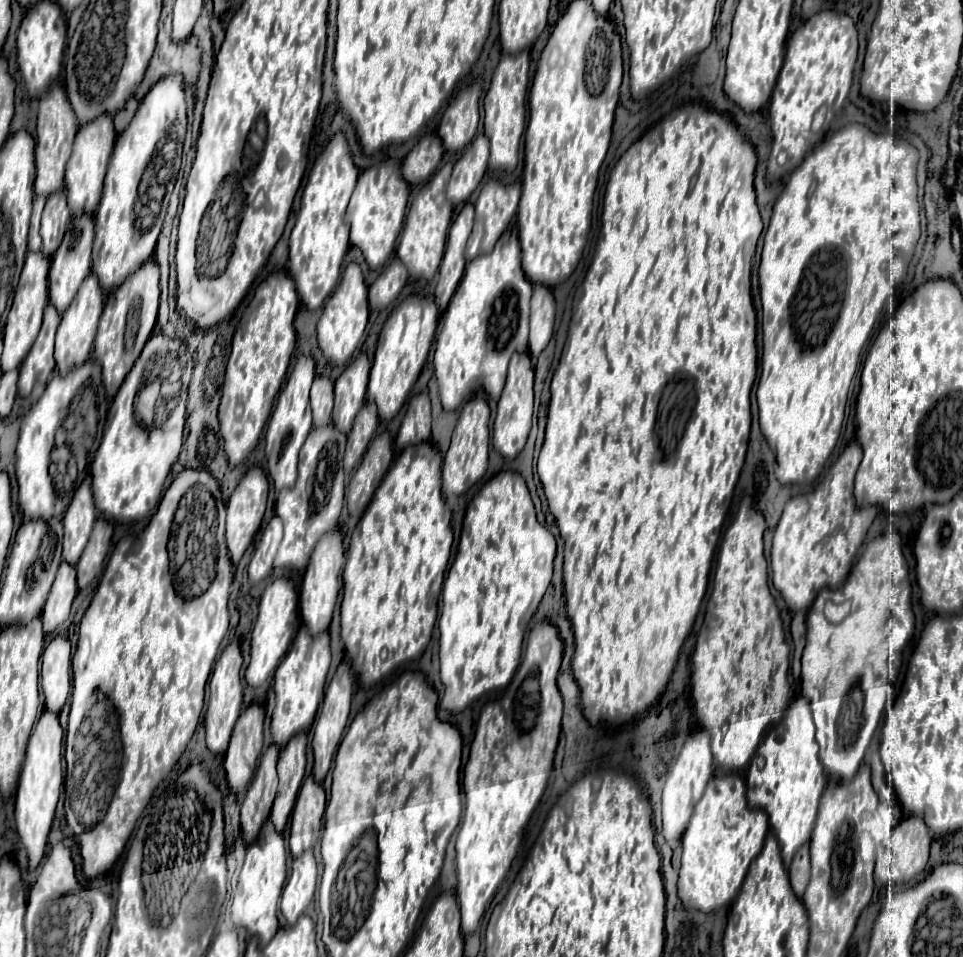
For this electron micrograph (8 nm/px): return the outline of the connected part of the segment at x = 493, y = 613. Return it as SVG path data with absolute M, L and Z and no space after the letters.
M503 471L495 475L467 505L457 557L443 585L443 609L439 617L439 659L441 681L445 685L445 695L441 699L443 709L461 713L483 693L509 685L521 661L525 629L551 583L555 551L555 537L537 521L527 483L519 473Z

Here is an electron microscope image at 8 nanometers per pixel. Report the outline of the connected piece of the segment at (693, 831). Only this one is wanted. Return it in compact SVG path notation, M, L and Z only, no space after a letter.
M715 775L683 835L679 899L687 909L713 913L737 899L751 861L761 853L769 833L767 815L749 807L741 775Z

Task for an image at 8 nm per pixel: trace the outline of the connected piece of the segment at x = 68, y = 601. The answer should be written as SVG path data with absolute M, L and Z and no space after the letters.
M63 561L59 567L59 575L53 583L53 589L49 593L49 599L45 603L43 615L41 615L45 633L53 633L59 625L63 625L67 621L75 595L77 595L75 567Z

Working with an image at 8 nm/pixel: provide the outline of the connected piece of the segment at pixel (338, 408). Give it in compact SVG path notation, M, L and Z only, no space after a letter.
M359 355L353 359L353 363L341 373L341 377L335 383L333 423L343 433L349 433L353 429L355 417L365 403L369 371L371 371L369 357Z

